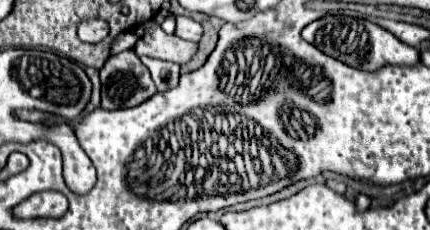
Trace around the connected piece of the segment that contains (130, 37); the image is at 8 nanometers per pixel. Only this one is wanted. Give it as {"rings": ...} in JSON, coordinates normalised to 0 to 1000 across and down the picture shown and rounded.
{"rings":[[[307,139],[274,148],[274,157],[270,157],[270,174],[260,183],[260,226],[256,226],[256,243],[270,243],[270,235],[279,235],[279,226],[288,226],[288,217],[307,209],[307,200],[316,191],[316,174],[321,174],[321,165],[316,165]]]}

